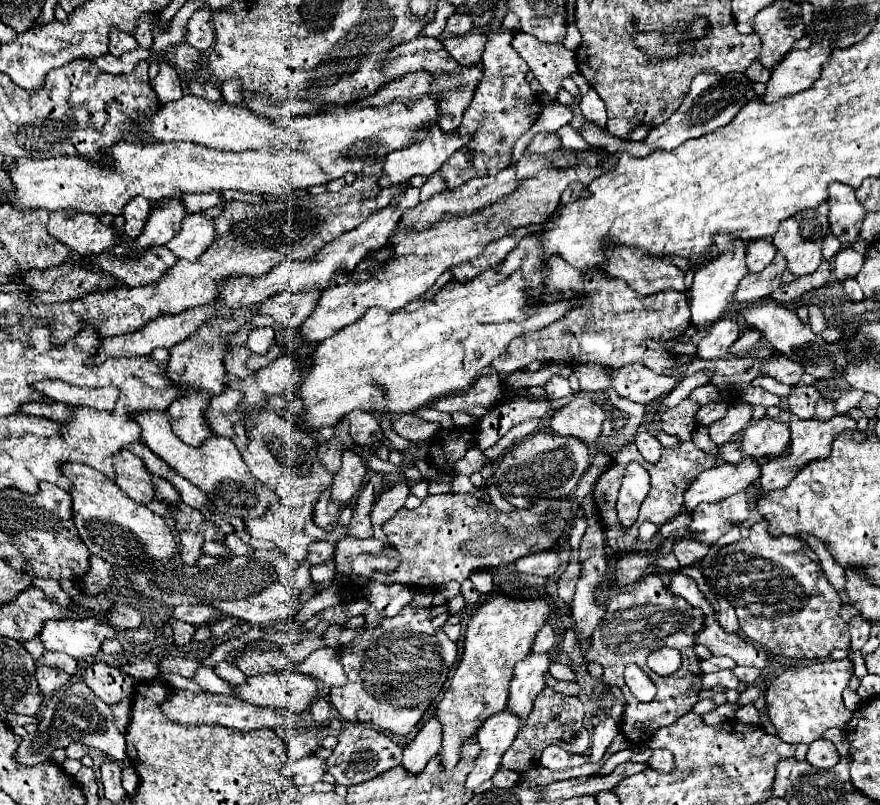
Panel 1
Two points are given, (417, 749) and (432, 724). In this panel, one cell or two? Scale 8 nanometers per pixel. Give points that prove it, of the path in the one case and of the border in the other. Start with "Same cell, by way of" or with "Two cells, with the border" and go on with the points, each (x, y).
Same cell, by way of (429, 737)

